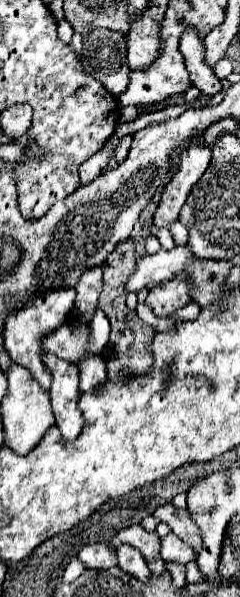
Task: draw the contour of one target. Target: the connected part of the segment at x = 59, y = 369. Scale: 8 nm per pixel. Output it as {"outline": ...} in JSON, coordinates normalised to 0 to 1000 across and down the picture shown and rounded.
{"outline":[[[183,593],[183,610],[217,620],[217,650],[208,670],[233,700],[233,714],[250,717],[267,737],[317,737],[350,714],[350,697],[325,683],[333,670],[333,620],[325,610],[233,600],[225,593]]]}

